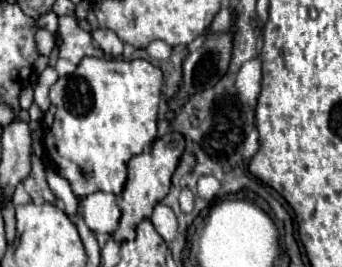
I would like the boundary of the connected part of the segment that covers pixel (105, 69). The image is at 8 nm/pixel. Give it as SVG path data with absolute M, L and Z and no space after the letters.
M84 57L76 71L68 77L60 77L50 89L50 115L46 115L46 137L44 149L48 161L54 165L58 175L68 179L74 195L86 197L94 191L106 191L120 195L126 183L126 165L128 161L142 153L158 135L158 101L162 89L162 71L146 59L134 61L114 61L114 59L96 59Z

